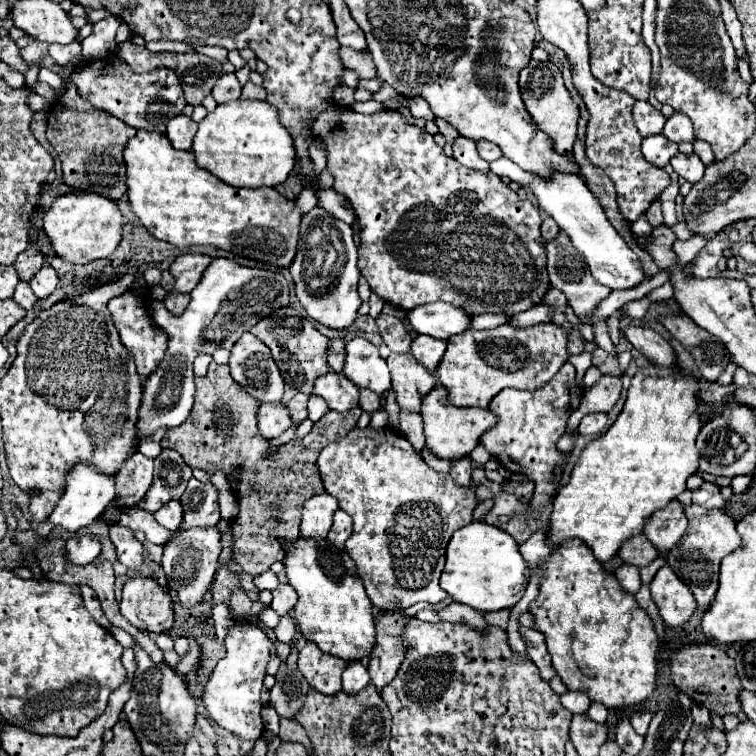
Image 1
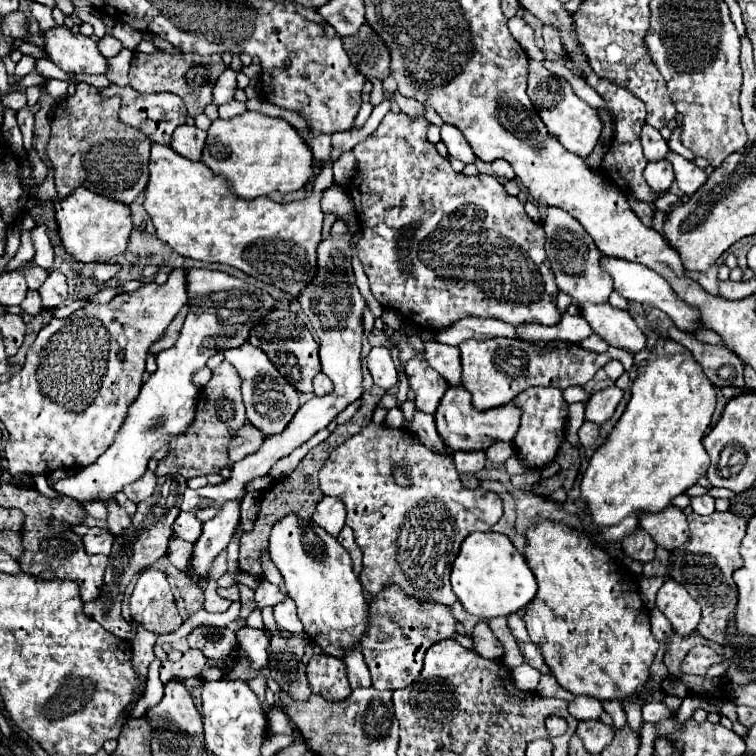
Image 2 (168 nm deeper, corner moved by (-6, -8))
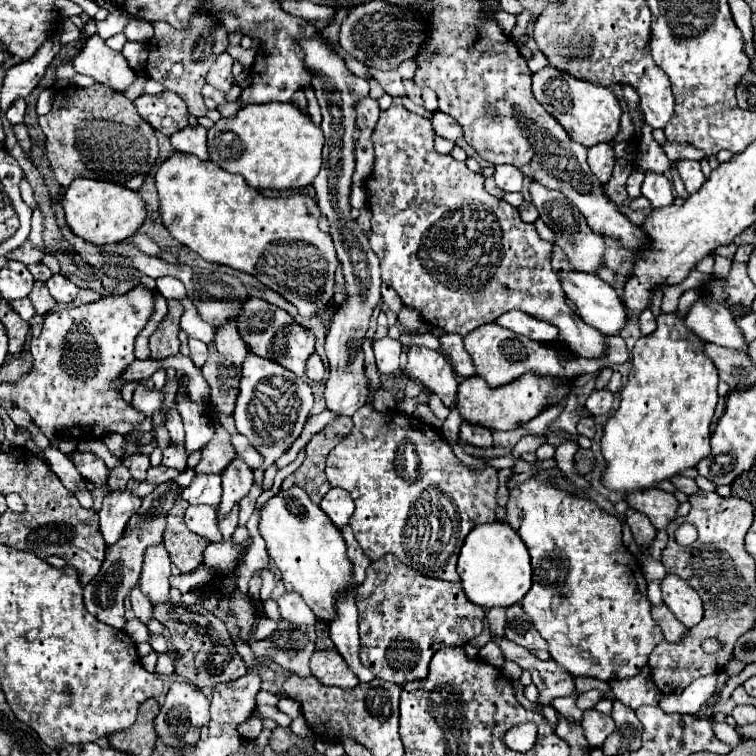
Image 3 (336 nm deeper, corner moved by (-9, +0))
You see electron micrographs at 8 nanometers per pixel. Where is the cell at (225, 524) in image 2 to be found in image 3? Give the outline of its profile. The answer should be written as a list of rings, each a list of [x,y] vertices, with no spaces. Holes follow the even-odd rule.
[[[236,456],[236,460],[232,460],[232,464],[228,464],[228,468],[224,468],[222,472],[222,502],[218,506],[220,512],[230,512],[234,504],[238,504],[250,490],[254,482],[254,474],[252,468],[246,466],[246,462]]]

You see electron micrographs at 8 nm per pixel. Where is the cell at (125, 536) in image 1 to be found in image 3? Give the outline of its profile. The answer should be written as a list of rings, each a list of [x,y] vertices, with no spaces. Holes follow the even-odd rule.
[[[74,452],[72,454],[72,462],[76,466],[76,470],[94,486],[94,488],[108,488],[106,478],[108,478],[108,468],[102,462],[102,458],[94,456],[92,452]]]

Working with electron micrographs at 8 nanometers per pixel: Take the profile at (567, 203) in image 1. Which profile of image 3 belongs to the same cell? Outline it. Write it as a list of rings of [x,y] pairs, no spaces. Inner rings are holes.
[[[698,300],[684,318],[686,326],[704,342],[746,352],[748,344],[728,308],[712,300]]]

